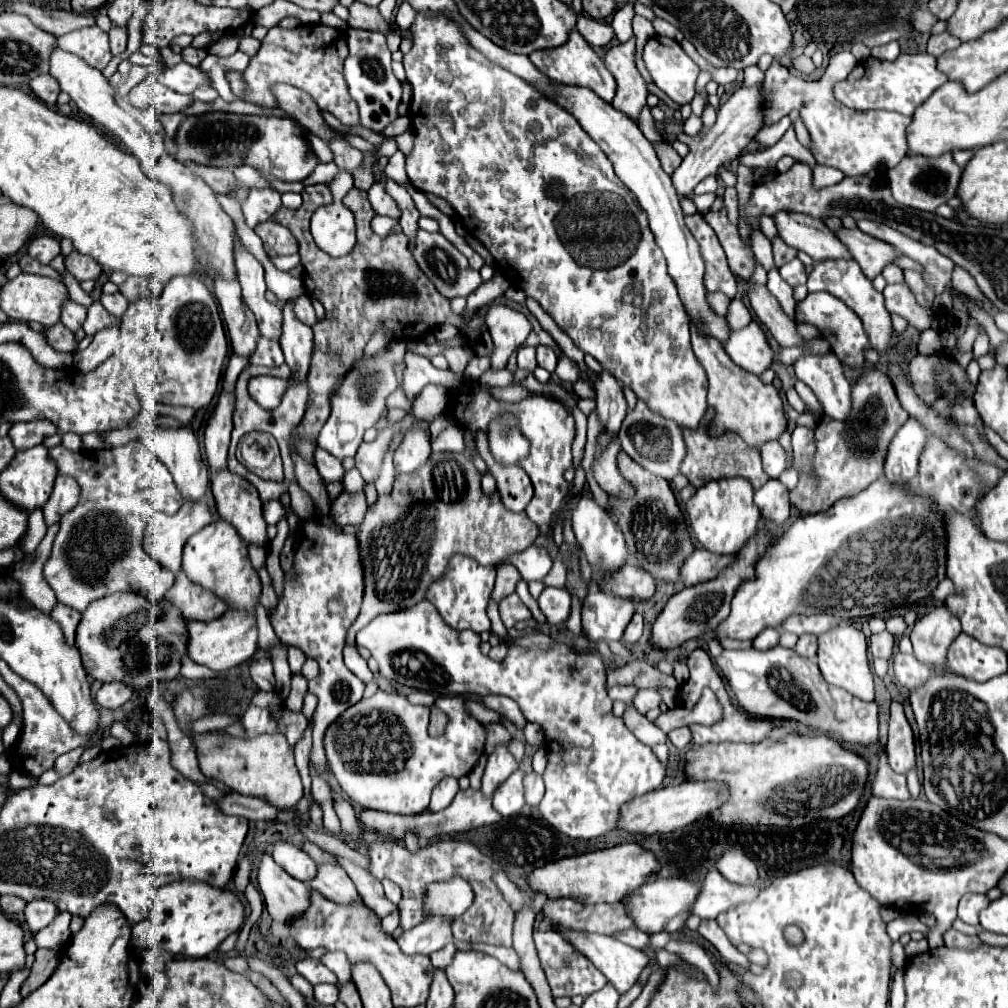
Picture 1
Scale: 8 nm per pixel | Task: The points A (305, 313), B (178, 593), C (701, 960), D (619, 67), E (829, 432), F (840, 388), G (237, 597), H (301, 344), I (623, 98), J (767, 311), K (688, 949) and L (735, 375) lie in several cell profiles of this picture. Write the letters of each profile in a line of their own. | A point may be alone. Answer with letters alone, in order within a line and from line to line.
A
B
C K
D I
E
F
G
H
J
L

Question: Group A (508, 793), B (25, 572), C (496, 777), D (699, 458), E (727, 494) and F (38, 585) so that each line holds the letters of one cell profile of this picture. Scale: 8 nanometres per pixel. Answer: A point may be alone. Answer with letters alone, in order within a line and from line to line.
A
B F
C
D
E

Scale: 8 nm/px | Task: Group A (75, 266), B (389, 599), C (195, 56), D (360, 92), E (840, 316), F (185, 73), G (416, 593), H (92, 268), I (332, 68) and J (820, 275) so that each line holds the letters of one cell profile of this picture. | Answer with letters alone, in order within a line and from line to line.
A H
B G
C
D
E
F
I
J

